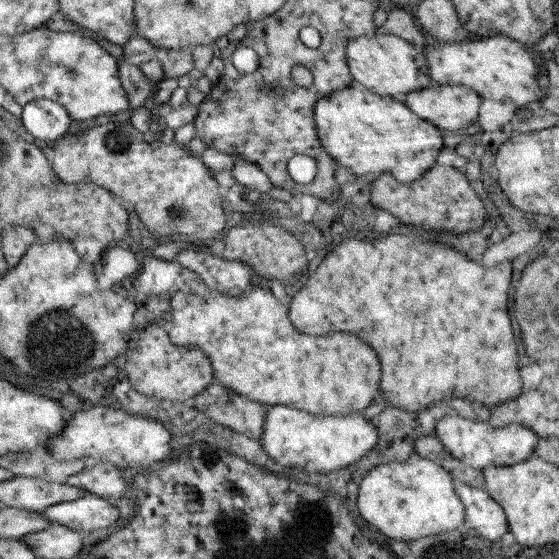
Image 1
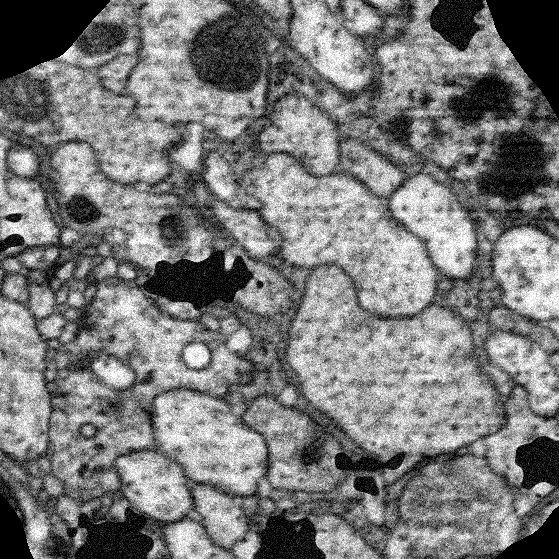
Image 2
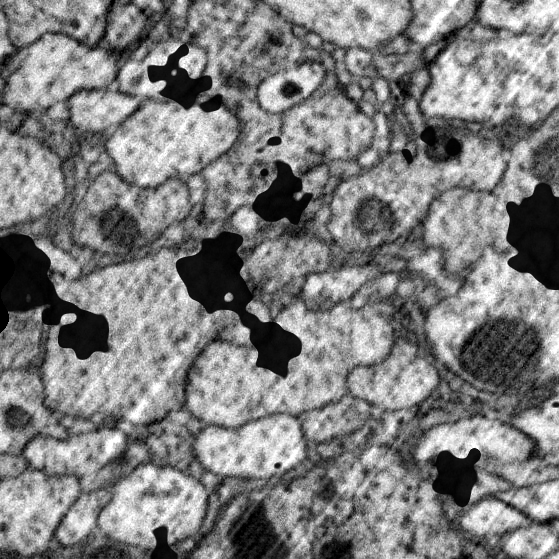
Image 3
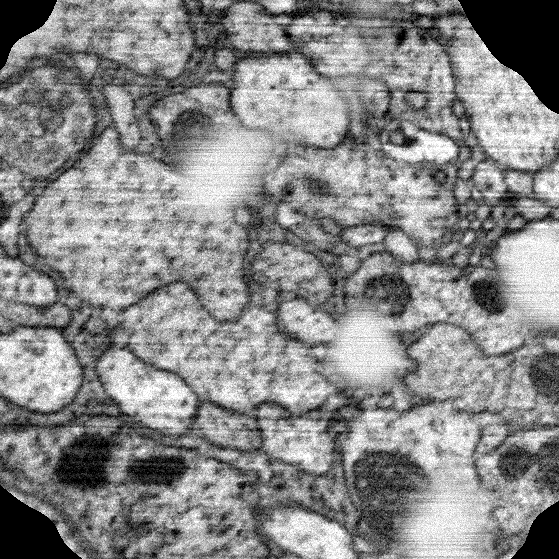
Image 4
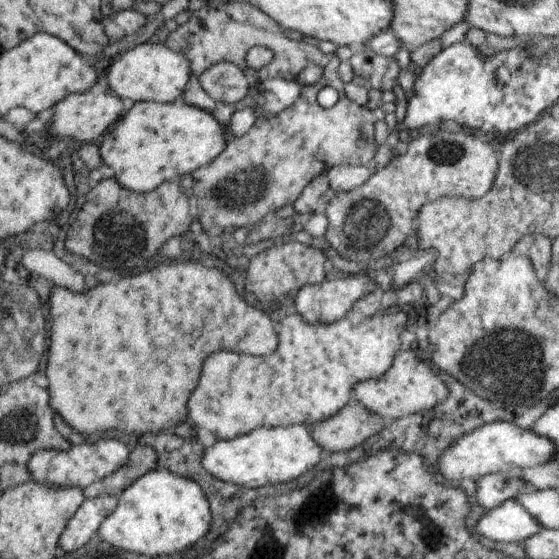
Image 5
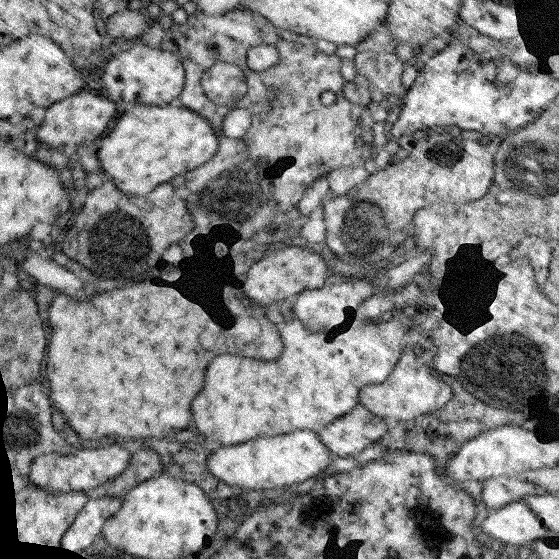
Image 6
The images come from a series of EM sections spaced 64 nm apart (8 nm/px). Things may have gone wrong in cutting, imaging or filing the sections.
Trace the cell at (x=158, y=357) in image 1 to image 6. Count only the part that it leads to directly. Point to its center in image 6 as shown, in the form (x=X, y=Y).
(x=390, y=400)

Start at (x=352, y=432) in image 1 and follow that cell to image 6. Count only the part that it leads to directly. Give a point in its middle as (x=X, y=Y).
(x=268, y=463)

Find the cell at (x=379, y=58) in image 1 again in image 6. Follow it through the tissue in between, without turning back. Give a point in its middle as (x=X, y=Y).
(x=143, y=75)

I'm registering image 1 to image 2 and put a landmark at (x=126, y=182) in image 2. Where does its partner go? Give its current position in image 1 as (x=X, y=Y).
(x=116, y=197)

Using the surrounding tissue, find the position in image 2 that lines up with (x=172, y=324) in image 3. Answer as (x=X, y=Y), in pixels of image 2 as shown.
(x=373, y=349)

